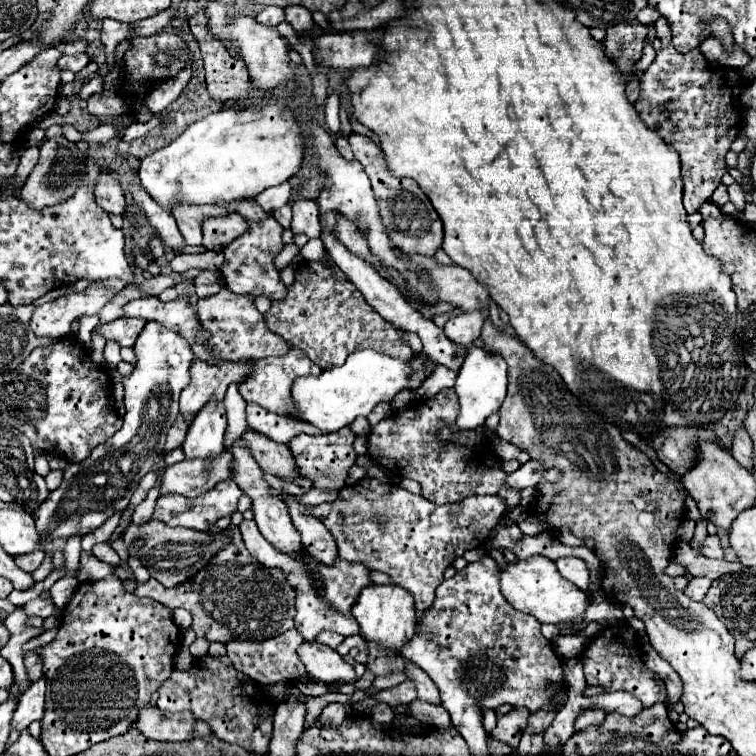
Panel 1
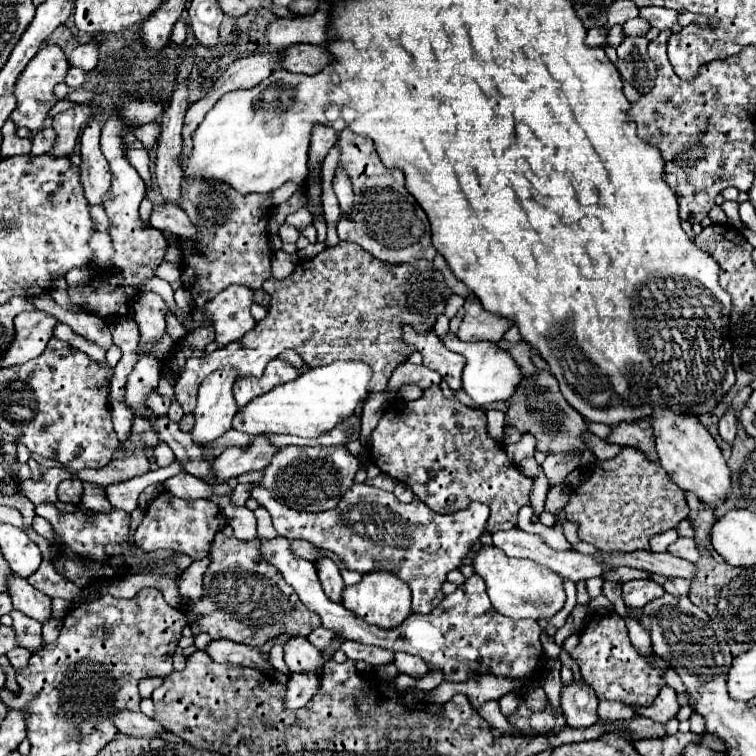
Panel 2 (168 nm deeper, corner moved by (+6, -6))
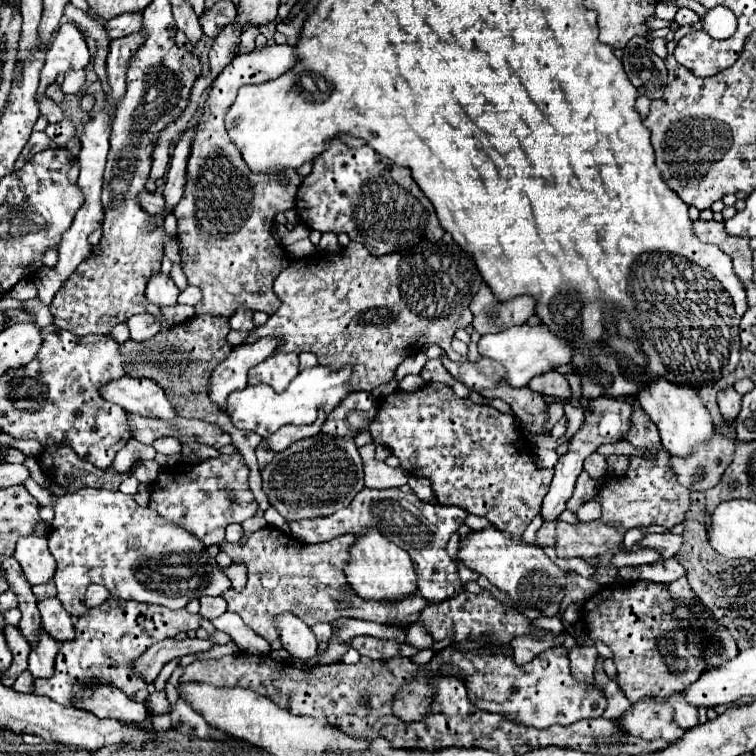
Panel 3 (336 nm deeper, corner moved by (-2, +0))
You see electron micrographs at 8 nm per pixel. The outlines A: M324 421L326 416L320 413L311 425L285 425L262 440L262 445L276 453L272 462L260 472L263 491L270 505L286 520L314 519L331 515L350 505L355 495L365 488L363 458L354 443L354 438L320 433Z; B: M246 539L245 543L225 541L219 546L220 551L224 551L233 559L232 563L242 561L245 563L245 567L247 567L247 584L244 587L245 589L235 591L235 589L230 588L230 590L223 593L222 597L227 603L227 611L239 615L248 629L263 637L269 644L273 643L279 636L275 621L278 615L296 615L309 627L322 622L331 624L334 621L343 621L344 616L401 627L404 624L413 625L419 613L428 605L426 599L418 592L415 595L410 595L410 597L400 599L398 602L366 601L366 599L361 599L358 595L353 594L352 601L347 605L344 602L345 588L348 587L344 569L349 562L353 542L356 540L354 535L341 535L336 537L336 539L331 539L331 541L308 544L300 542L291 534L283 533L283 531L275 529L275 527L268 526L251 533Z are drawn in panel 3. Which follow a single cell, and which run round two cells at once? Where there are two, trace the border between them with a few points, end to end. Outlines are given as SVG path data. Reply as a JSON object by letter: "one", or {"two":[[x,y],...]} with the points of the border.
{"A":{"two":[[319,433],[296,440],[281,452],[276,453]]},"B":"one"}

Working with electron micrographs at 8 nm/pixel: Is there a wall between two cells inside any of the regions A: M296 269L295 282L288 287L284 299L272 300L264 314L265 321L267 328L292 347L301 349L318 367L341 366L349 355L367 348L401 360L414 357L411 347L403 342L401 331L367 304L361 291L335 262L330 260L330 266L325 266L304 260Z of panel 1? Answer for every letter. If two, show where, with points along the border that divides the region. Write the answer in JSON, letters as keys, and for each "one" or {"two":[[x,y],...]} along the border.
{"A":"one"}

